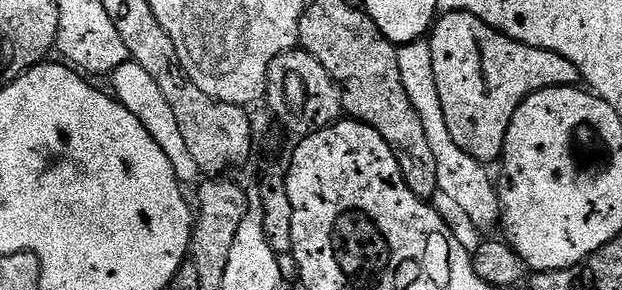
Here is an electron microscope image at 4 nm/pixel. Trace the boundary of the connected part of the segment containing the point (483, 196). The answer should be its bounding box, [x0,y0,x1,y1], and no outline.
[398,48,502,232]

